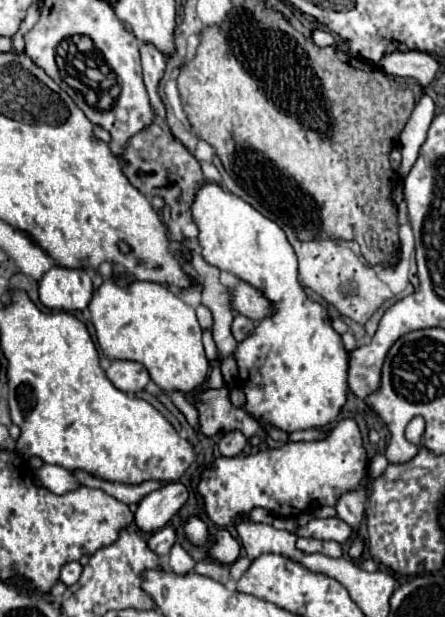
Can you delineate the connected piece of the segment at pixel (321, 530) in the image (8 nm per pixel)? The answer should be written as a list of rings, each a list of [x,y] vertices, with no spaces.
[[[328,517],[328,519],[312,519],[306,527],[298,529],[300,537],[312,537],[312,539],[322,539],[322,541],[336,541],[344,545],[354,537],[354,527],[350,527],[346,521],[338,517]]]

